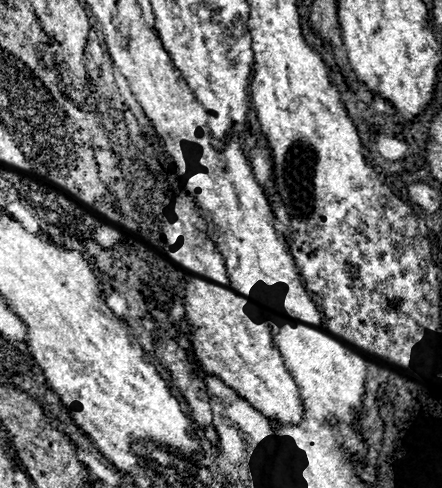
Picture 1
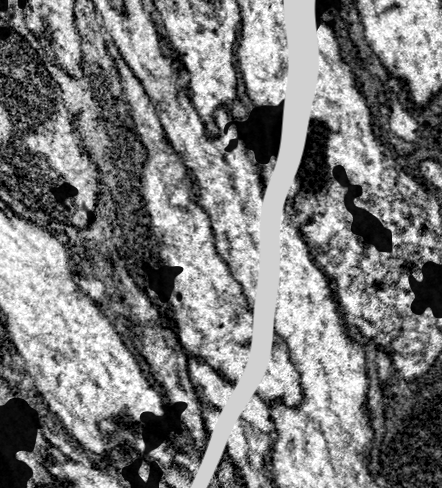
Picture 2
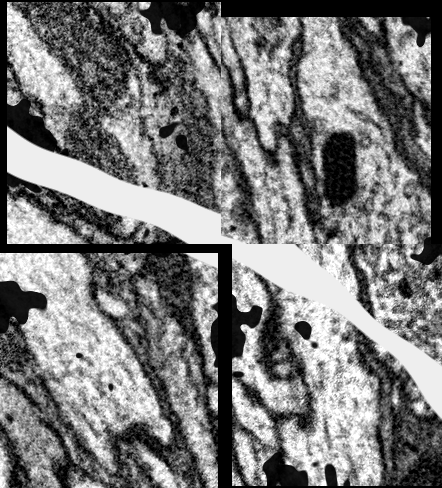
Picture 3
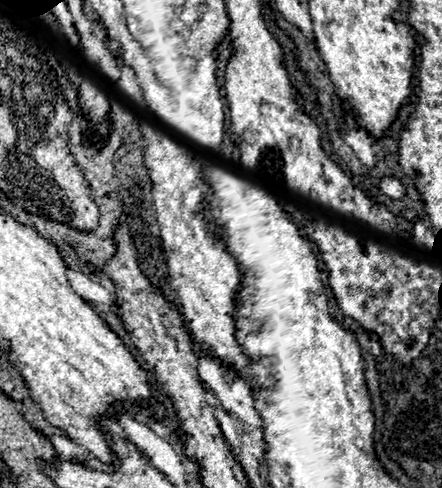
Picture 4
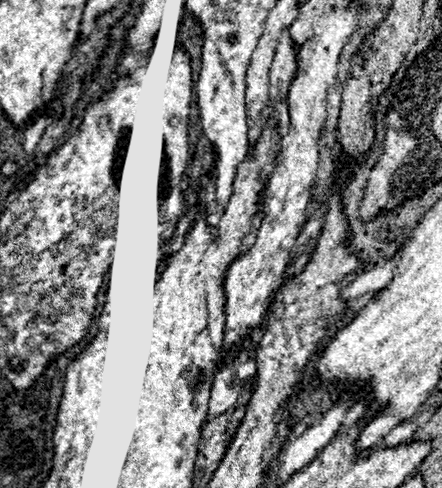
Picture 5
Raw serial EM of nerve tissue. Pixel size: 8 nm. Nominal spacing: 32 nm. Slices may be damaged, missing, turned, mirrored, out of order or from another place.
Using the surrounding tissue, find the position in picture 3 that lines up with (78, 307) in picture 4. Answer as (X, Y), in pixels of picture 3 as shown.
(94, 317)

